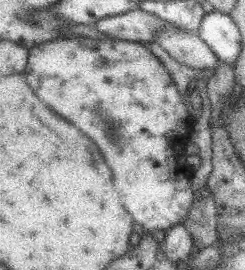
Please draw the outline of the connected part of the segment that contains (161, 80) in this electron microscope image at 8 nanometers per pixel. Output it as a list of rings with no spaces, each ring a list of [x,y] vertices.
[[[84,35],[70,36],[69,38],[58,38],[54,40],[44,41],[32,45],[28,51],[27,63],[24,69],[24,76],[28,86],[32,88],[32,92],[44,102],[48,104],[48,108],[52,108],[58,116],[62,116],[64,120],[68,120],[70,124],[74,124],[82,134],[86,134],[102,152],[108,168],[112,172],[112,184],[114,190],[118,192],[118,196],[122,196],[122,204],[126,208],[126,212],[130,214],[133,222],[139,224],[144,230],[165,230],[175,224],[182,223],[188,210],[192,205],[192,186],[190,185],[191,177],[194,169],[186,164],[186,155],[184,154],[183,145],[188,142],[189,129],[191,125],[190,116],[186,111],[183,100],[180,97],[176,86],[168,70],[160,63],[160,60],[150,53],[149,49],[142,43],[128,42],[116,39],[92,39]]]

